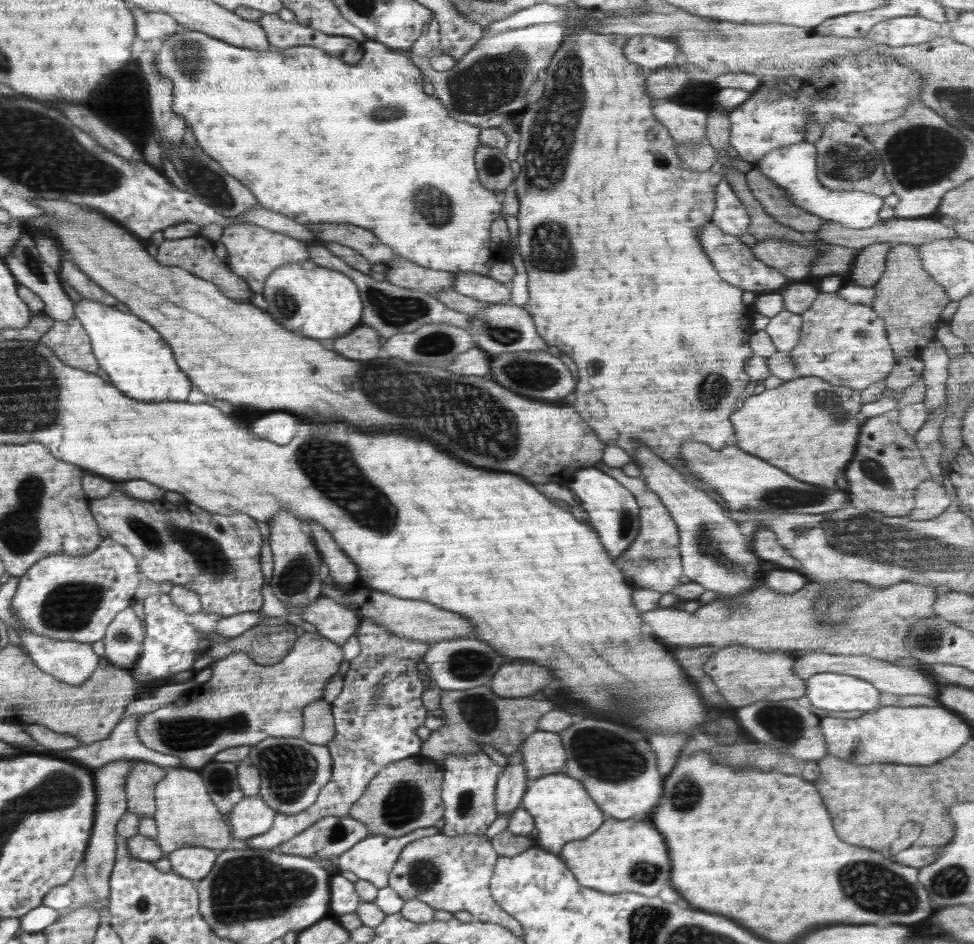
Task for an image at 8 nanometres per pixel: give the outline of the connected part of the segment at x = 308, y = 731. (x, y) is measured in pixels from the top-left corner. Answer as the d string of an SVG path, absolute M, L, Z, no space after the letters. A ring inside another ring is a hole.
M323 698L304 706L302 717L303 729L300 737L309 744L326 746L336 736L331 704Z

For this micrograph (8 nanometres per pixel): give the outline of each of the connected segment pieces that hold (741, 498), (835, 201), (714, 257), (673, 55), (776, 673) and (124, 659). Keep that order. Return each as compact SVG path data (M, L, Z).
M698 441L685 442L681 446L681 457L691 475L706 490L720 493L731 512L750 509L772 514L824 514L840 510L851 502L846 497L847 491L841 491L836 484L834 488L824 490L820 486L790 478L786 472L778 470L764 459L748 454L734 443L718 450Z
M806 140L798 144L773 150L755 164L766 178L777 184L788 194L790 202L800 210L806 210L825 221L836 222L852 229L866 229L880 222L879 214L884 206L883 197L862 191L836 191L822 186L817 179L817 150Z
M712 222L702 225L699 231L699 241L703 246L706 258L716 267L717 273L722 280L741 288L743 291L754 292L755 294L779 292L785 288L792 279L782 274L774 267L762 264L754 258L751 247L746 246L737 236L726 234Z
M636 34L624 38L625 57L643 71L652 72L673 66L681 48L674 39L649 34Z
M732 645L716 649L705 662L704 672L710 676L726 704L738 710L760 700L780 702L802 698L806 693L806 684L804 679L794 674L794 661L790 655L782 652L762 652L746 645Z
M126 607L113 618L103 638L105 657L112 665L130 668L140 656L145 633L140 616Z

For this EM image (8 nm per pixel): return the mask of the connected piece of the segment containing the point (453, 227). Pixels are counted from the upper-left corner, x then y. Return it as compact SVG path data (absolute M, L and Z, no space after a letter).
M182 26L176 34L164 38L163 47L157 55L157 65L159 71L173 82L174 112L179 115L184 114L186 124L192 126L194 136L198 140L197 144L204 148L206 154L210 154L216 162L220 162L220 166L228 174L232 174L236 180L240 180L250 192L286 194L286 190L292 190L292 194L296 194L296 196L256 196L261 207L264 206L266 210L276 212L276 214L280 212L282 216L304 226L306 224L346 223L366 228L382 243L391 246L396 256L432 270L451 273L474 272L489 276L490 267L495 261L493 260L492 240L490 240L490 226L502 216L503 207L501 202L496 200L494 192L486 190L478 178L474 157L479 132L482 128L450 118L442 101L439 101L436 95L428 95L424 91L423 74L420 67L412 63L410 57L394 52L389 46L368 39L363 42L363 57L356 64L351 65L313 46L289 46L283 49L270 48L268 50L245 49Z

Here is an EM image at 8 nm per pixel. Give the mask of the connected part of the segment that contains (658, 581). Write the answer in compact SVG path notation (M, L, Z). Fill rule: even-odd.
M603 460L598 461L594 468L609 474L625 486L634 495L639 506L640 530L634 542L621 554L621 557L616 557L613 562L623 574L624 582L633 590L648 588L661 592L662 595L676 589L682 584L680 576L683 573L683 566L679 551L678 527L670 516L670 511L642 478L627 476L621 468L607 466Z

